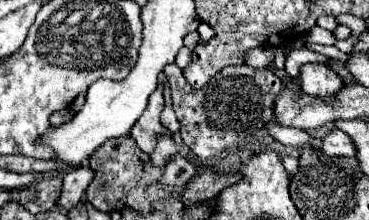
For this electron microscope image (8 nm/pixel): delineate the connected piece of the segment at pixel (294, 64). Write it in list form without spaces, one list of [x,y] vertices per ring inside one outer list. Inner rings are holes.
[[[308,48],[292,50],[292,52],[288,52],[288,56],[286,56],[286,66],[284,66],[284,70],[286,70],[288,76],[298,78],[300,66],[302,66],[302,64],[308,64],[308,62],[322,62],[322,64],[326,64],[328,58],[322,56],[322,54],[316,54],[316,52],[312,52],[312,50],[308,50]]]

